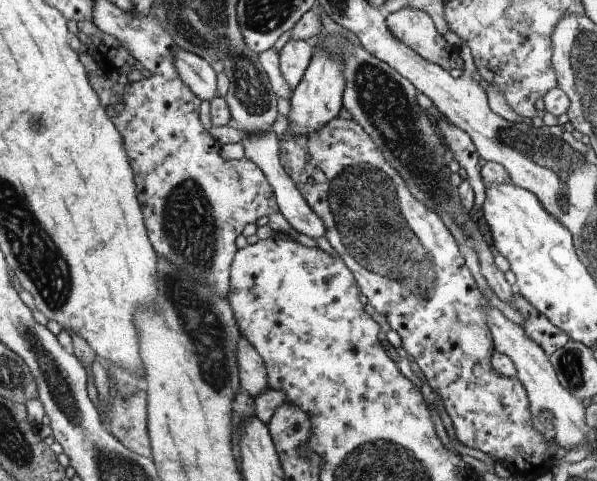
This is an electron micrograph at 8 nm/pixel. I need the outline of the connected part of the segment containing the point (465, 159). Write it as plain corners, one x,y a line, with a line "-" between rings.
447,120
434,122
439,135
447,140
448,148
455,154
455,160
465,169
467,180
471,182
474,191
475,206
482,206
486,200
486,188
481,178
479,154
469,136

